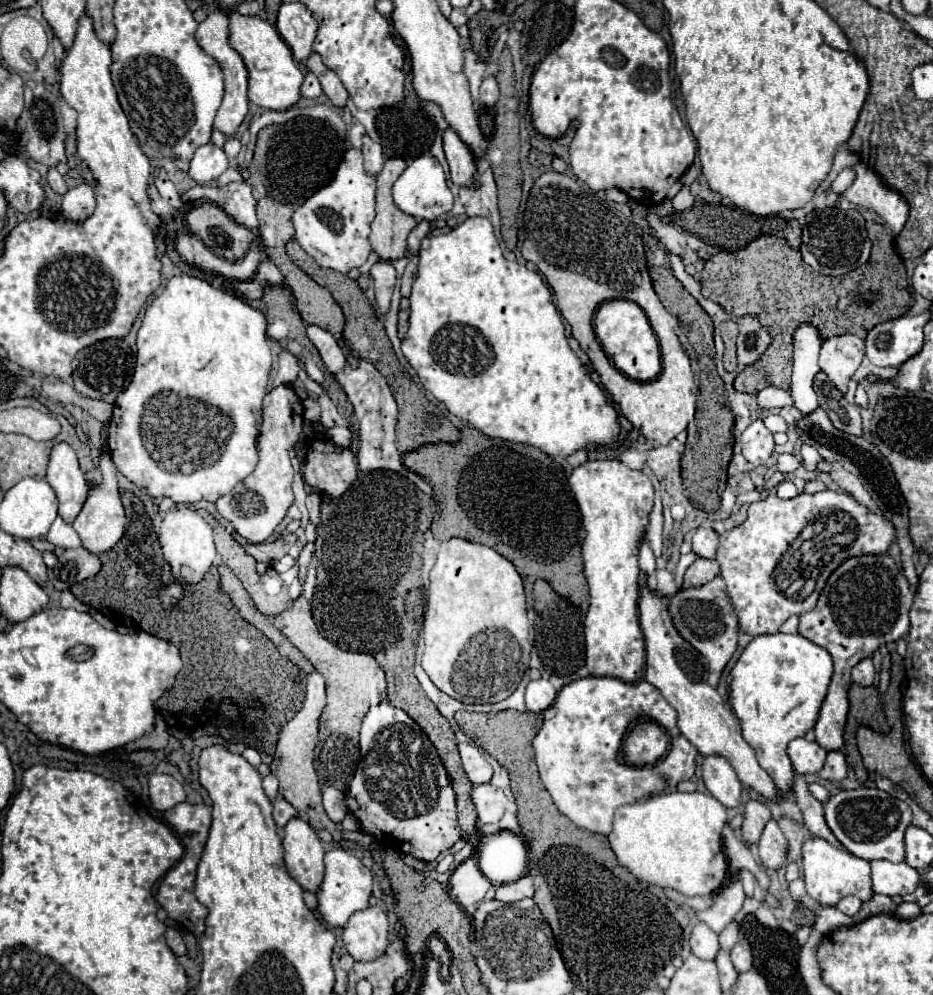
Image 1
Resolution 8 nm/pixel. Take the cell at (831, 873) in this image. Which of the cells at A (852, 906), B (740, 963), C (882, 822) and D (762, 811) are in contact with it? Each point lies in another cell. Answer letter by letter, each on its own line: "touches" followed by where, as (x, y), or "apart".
A: touches (847, 896)
B: apart
C: touches (856, 855)
D: apart

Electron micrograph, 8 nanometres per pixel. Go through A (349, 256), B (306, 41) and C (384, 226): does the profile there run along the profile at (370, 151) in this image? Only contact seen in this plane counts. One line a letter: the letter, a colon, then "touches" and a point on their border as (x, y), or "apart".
A: touches (364, 167)
B: apart
C: touches (383, 167)

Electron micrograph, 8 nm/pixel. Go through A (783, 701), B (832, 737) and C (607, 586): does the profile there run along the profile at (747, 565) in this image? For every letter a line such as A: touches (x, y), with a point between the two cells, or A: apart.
A: touches (766, 633)
B: touches (834, 571)
C: apart

